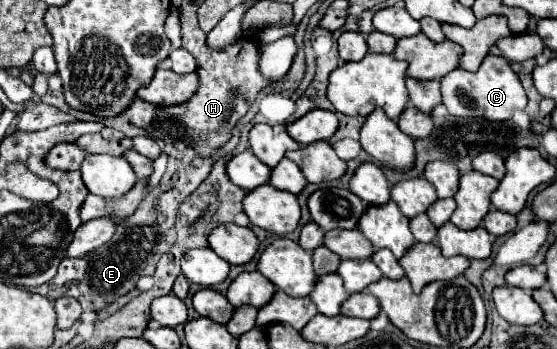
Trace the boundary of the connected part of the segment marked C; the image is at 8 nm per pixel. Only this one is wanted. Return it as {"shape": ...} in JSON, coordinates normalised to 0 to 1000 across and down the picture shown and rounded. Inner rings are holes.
{"shape":[[[876,155],[858,195],[858,206],[837,206],[829,195],[811,201],[794,229],[794,298],[804,309],[811,332],[858,332],[876,344],[916,344],[926,315],[944,309],[944,264],[916,195],[916,183],[901,160]]]}

